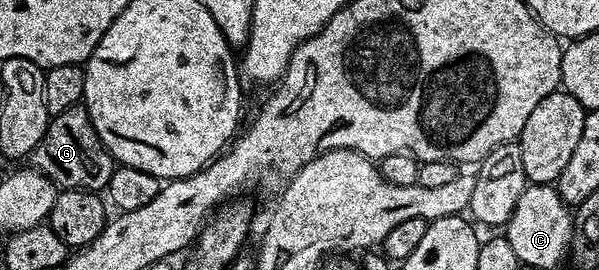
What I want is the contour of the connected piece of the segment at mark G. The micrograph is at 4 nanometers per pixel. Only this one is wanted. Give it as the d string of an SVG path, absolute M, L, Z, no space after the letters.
M82 105L54 115L41 144L31 153L30 165L64 190L102 191L109 184L117 165L111 153L101 144L86 109Z

